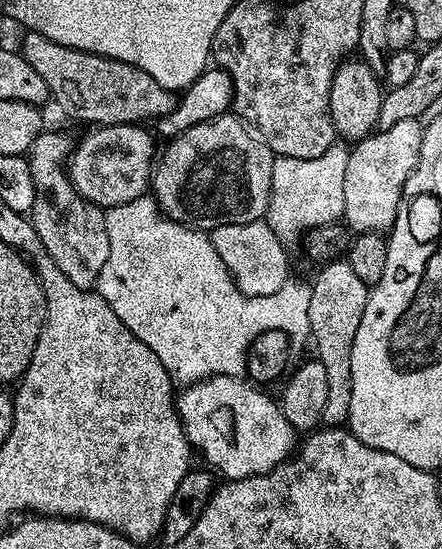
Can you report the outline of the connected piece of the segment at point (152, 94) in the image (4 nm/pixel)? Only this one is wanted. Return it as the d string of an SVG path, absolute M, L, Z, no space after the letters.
M32 31L20 34L19 52L35 72L47 83L52 104L57 104L69 117L77 121L90 121L93 127L103 125L132 125L149 123L167 115L176 107L178 94L163 87L139 67L123 63L119 59L104 57L98 53L79 51L75 47L63 47Z

